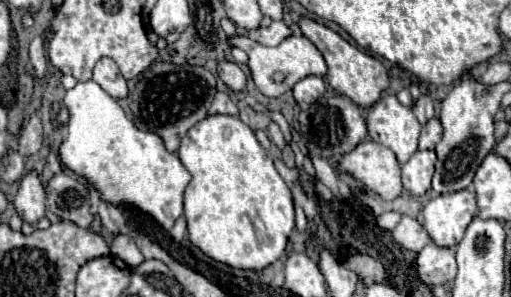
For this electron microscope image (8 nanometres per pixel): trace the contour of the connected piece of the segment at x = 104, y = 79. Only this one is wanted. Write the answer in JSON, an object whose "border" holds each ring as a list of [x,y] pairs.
{"border":[[[102,57],[102,59],[96,63],[92,79],[94,79],[108,95],[112,95],[114,99],[128,95],[126,79],[124,79],[122,73],[118,71],[118,65],[116,65],[114,61],[110,61],[110,57]]]}

